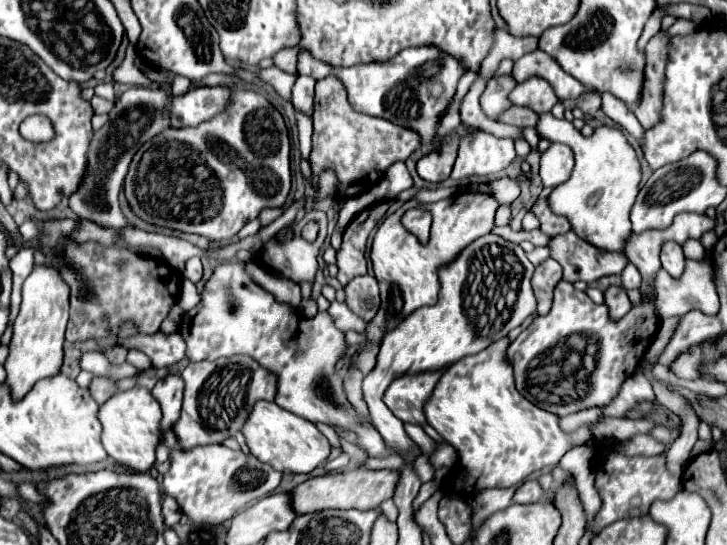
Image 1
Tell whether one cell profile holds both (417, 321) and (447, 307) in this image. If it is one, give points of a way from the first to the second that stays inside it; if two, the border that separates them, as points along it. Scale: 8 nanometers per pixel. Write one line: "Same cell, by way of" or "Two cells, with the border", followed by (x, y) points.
Same cell, by way of (418, 315)

